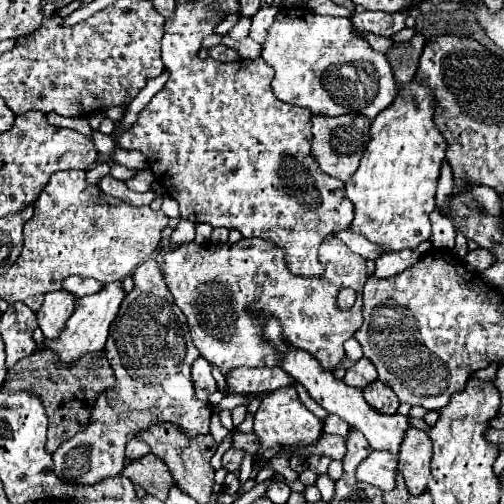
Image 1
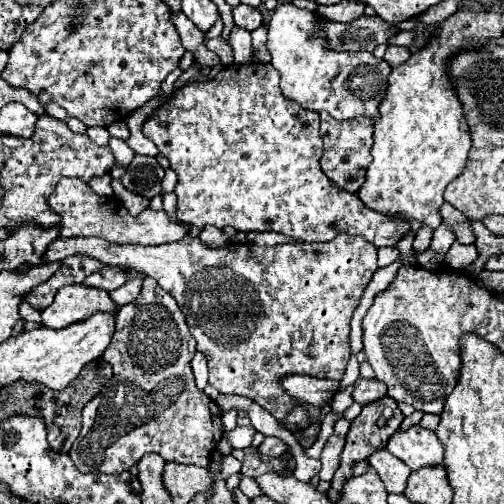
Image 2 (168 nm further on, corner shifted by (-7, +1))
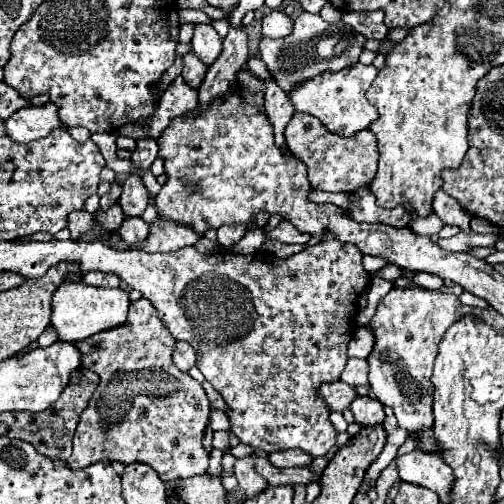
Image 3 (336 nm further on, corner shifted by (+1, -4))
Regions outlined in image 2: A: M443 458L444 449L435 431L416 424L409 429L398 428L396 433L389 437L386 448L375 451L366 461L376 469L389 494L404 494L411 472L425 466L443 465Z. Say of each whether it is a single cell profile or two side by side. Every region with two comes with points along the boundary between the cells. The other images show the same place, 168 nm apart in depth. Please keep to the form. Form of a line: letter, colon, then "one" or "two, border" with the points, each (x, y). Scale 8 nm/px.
A: two, border (384, 448), (397, 456), (411, 471)

